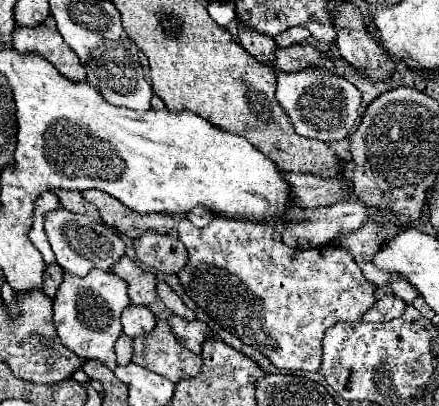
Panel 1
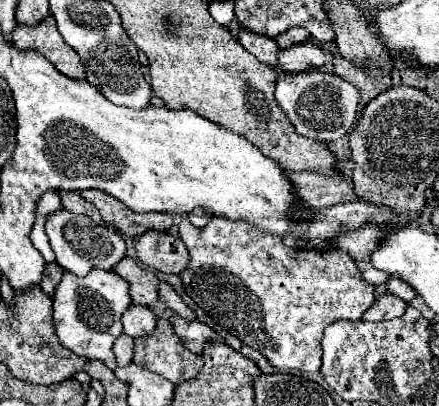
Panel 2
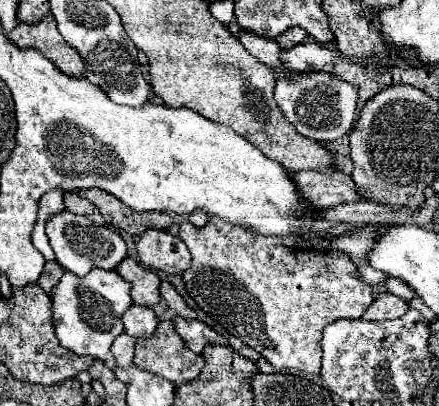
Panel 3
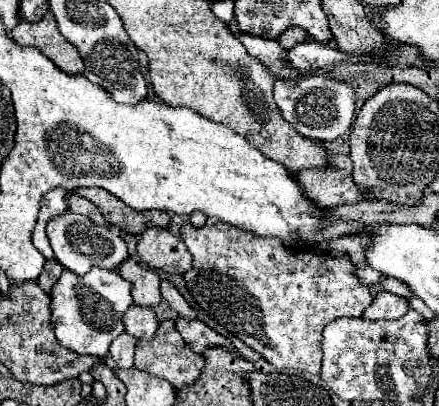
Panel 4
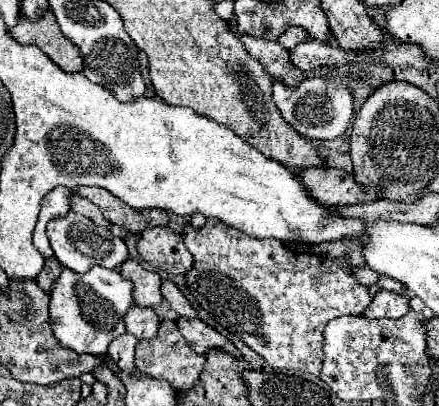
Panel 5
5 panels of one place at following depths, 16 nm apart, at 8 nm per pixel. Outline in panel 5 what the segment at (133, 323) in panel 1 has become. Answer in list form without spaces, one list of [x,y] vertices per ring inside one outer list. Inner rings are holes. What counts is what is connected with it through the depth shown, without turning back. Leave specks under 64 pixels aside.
[[[132,306],[124,316],[126,332],[134,334],[138,340],[154,340],[158,336],[158,316],[152,308]]]

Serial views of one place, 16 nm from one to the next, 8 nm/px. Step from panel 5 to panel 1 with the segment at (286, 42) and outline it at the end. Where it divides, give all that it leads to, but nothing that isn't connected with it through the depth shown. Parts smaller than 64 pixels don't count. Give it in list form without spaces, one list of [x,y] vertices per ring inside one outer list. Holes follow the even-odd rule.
[[[288,28],[286,32],[282,32],[282,34],[278,34],[276,38],[274,38],[274,42],[278,44],[278,48],[288,48],[288,46],[294,46],[294,44],[300,44],[300,42],[304,42],[304,40],[308,40],[310,38],[310,32],[306,30],[306,28]]]

